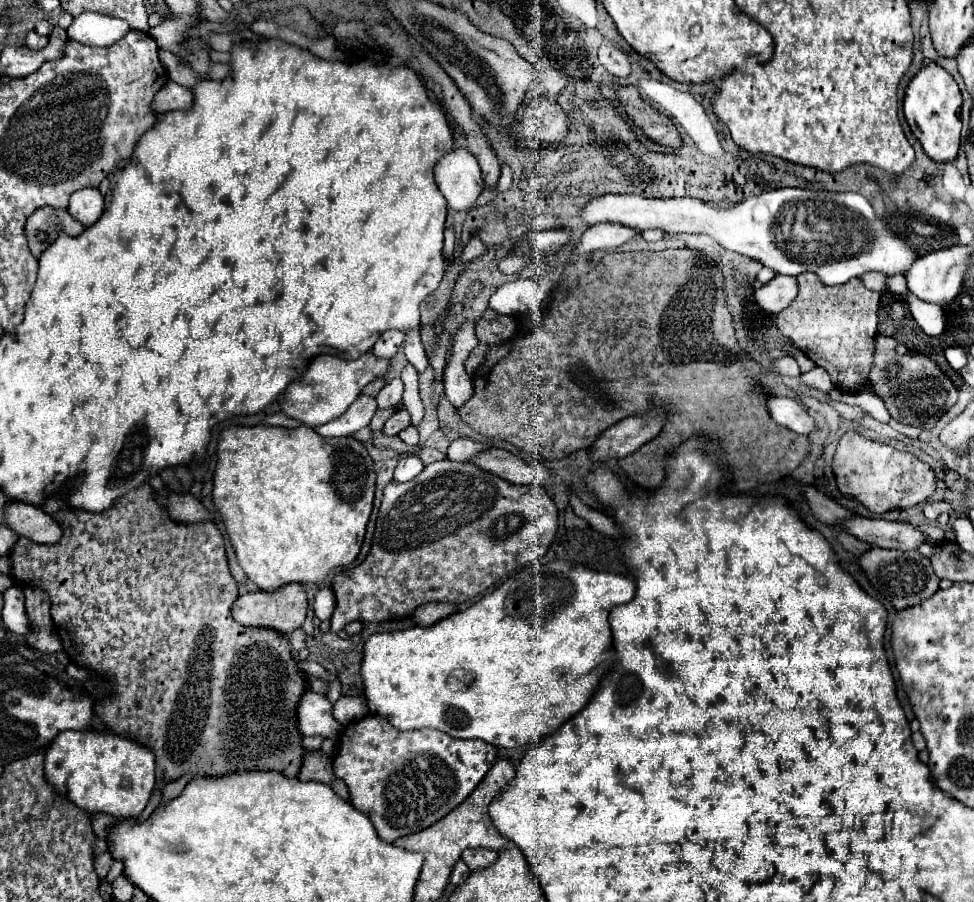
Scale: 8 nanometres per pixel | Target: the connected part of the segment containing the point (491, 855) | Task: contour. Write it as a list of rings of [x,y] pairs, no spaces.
[[[468,848],[468,850],[462,852],[462,860],[470,868],[470,872],[478,872],[478,870],[484,870],[484,868],[492,866],[496,862],[496,858],[498,858],[498,852],[494,852],[494,850]]]

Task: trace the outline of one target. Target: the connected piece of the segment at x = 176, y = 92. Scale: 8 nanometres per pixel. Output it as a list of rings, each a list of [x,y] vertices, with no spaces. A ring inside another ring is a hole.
[[[168,82],[152,100],[152,112],[154,114],[162,114],[162,112],[168,112],[168,110],[184,110],[184,108],[190,108],[192,104],[192,94],[188,92],[188,88],[176,84],[176,82]]]

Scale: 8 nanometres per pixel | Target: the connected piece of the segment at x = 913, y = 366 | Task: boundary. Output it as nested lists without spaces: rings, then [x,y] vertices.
[[[892,336],[876,338],[874,368],[870,372],[872,388],[884,400],[894,420],[930,430],[934,428],[938,418],[956,404],[958,390],[952,384],[952,380],[936,366],[934,360],[924,358],[924,356],[900,356],[896,352],[896,346],[898,342]]]

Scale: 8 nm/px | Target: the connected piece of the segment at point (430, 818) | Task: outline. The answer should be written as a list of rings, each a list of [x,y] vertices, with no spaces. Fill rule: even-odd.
[[[368,714],[362,720],[348,724],[340,734],[340,746],[334,756],[334,774],[346,782],[352,806],[368,814],[378,836],[384,842],[394,842],[400,836],[432,826],[458,804],[462,804],[464,798],[484,778],[494,760],[496,748],[482,740],[458,740],[432,728],[400,732],[394,730],[382,716]]]

